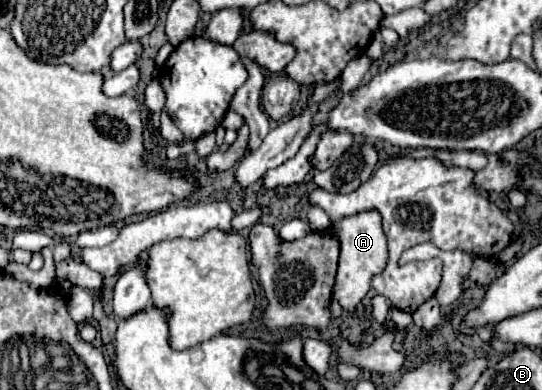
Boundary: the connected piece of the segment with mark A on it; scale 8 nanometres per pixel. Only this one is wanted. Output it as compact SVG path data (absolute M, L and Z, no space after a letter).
M358 213L354 217L344 217L340 223L336 223L338 239L340 239L340 263L338 263L338 275L334 285L334 299L340 303L340 307L348 313L354 313L358 303L366 297L370 291L372 277L382 273L388 261L388 249L386 249L386 235L382 231L382 221L378 213Z

